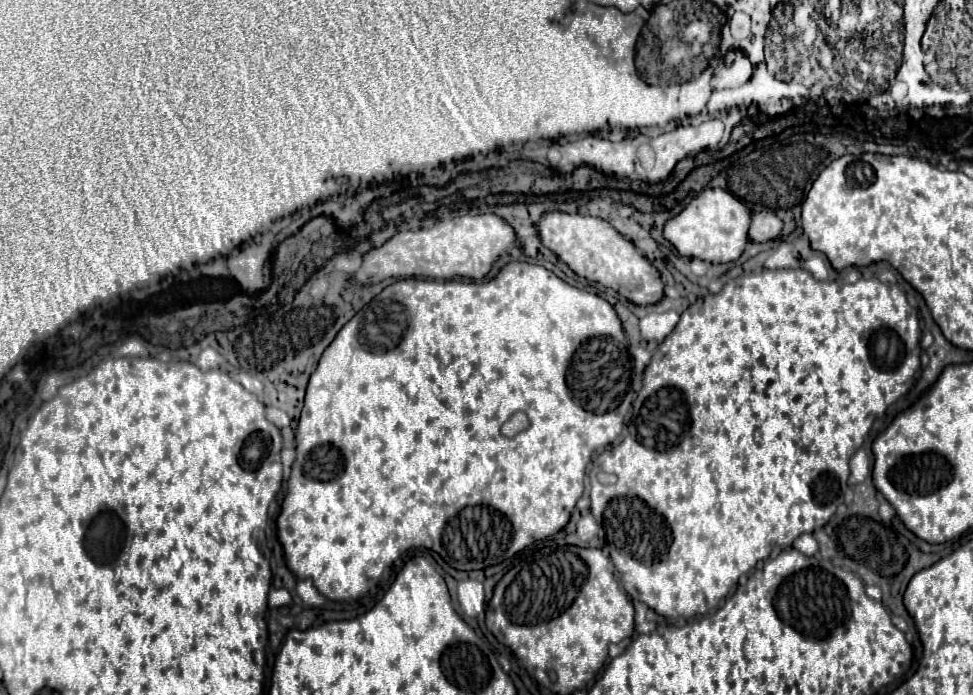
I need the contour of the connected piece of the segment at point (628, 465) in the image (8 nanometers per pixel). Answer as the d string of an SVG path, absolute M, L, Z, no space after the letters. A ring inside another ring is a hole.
M765 268L765 270L761 270L761 272L755 272L755 274L747 274L747 276L743 276L743 278L729 280L729 282L721 288L721 292L717 292L717 294L707 294L707 296L699 298L695 304L691 304L691 306L681 314L681 320L677 322L675 330L657 346L657 350L655 350L651 362L647 364L647 368L645 368L645 372L643 372L643 388L639 390L639 394L637 394L637 398L635 398L635 402L633 402L633 414L631 414L629 424L625 426L625 430L627 430L625 434L627 434L627 436L621 440L621 444L613 446L613 450L607 450L605 454L601 454L601 456L597 458L597 462L593 462L595 468L591 470L591 512L593 512L593 518L597 520L601 532L605 534L605 540L607 540L607 544L609 544L611 560L613 560L617 572L619 572L619 578L621 578L621 584L623 584L625 592L631 594L633 598L639 598L641 602L645 602L649 608L653 608L657 614L661 614L661 616L665 616L665 618L679 618L679 616L691 618L691 616L695 616L695 614L709 614L709 610L715 610L715 608L719 606L719 602L729 594L731 586L737 584L739 576L751 572L751 570L757 566L759 560L765 560L765 558L771 554L771 550L773 550L775 546L791 546L793 540L799 538L801 534L813 532L815 528L825 526L825 524L829 522L829 518L835 514L837 506L843 502L843 496L845 496L845 492L847 492L847 488L849 488L849 486L847 486L849 460L851 460L851 456L861 448L865 436L868 436L869 428L871 428L871 424L873 424L873 418L884 417L886 415L887 406L893 404L893 402L897 402L897 400L899 400L903 394L907 394L909 388L911 388L913 374L921 368L919 338L921 338L921 328L919 328L919 320L917 320L915 308L911 308L911 304L907 302L905 294L903 294L897 286L881 284L877 278L869 278L869 280L859 278L857 282L853 282L853 284L843 284L843 288L841 288L841 286L837 286L837 282L821 282L821 280L815 280L811 272L801 270L801 268L797 268L797 270L767 270L767 268ZM601 464L605 464L605 466L609 468L609 472L615 472L615 474L617 474L617 482L615 482L615 484L601 484L601 482L595 478L595 474L597 474L597 470L599 470Z

